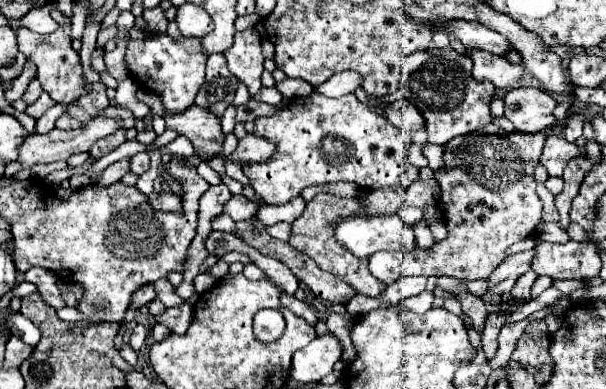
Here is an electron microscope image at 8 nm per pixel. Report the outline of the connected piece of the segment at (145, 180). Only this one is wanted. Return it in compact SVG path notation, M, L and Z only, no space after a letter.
M149 152L149 156L151 156L150 169L142 174L136 183L137 189L147 196L153 192L154 181L159 176L159 169L161 168L161 162L159 162L161 154L159 152Z

